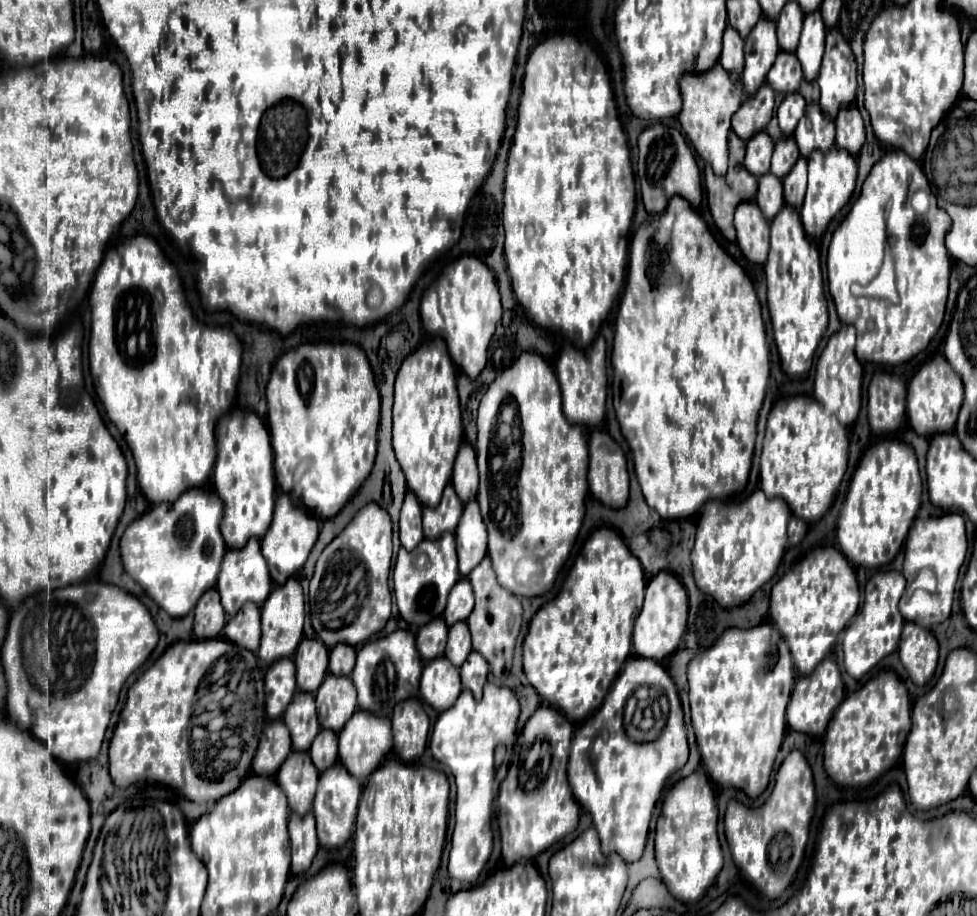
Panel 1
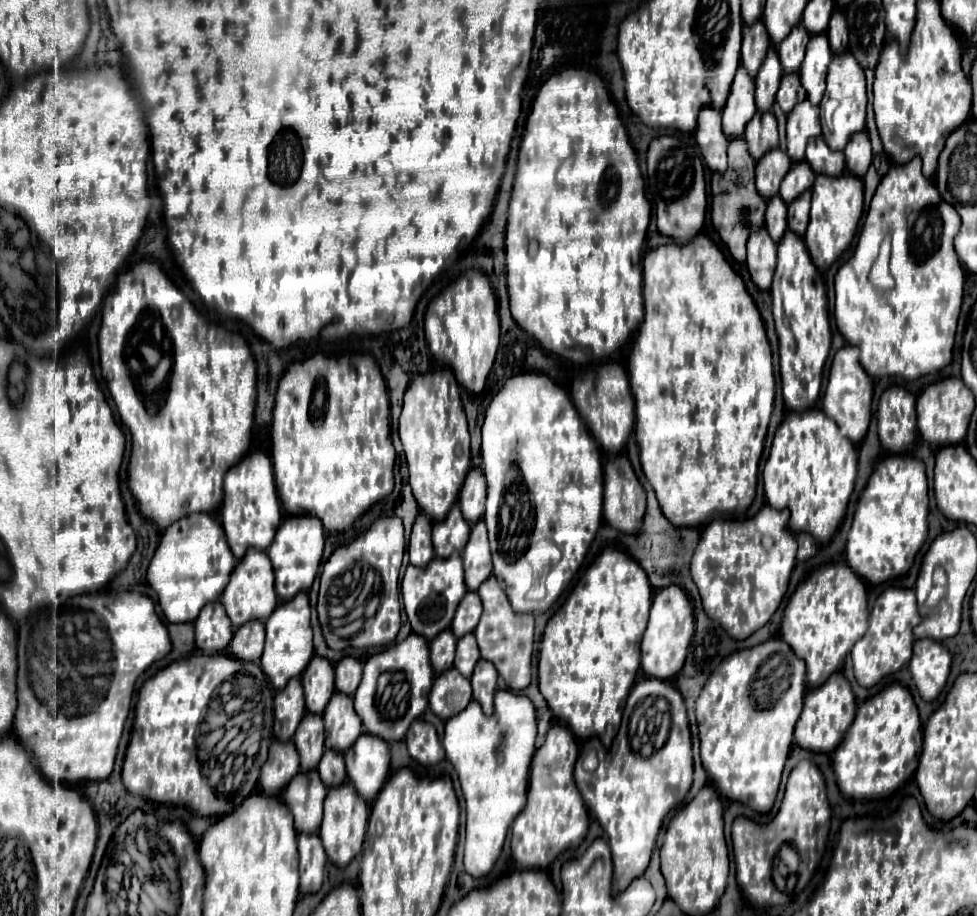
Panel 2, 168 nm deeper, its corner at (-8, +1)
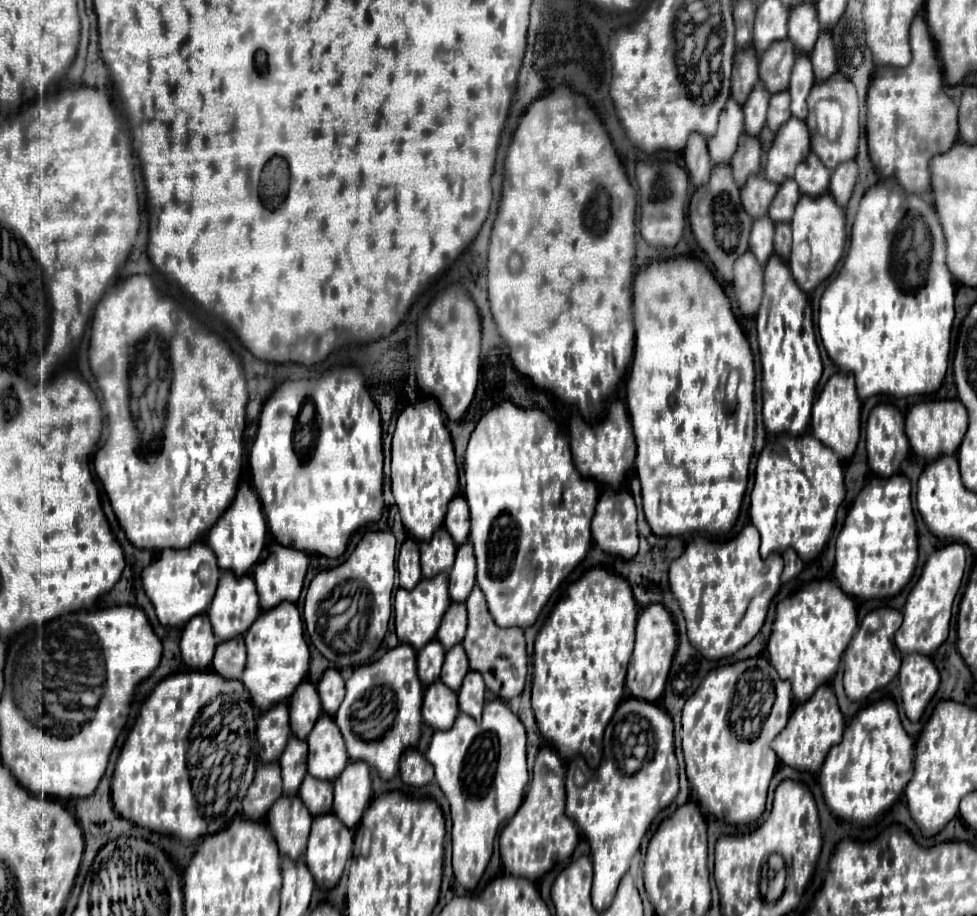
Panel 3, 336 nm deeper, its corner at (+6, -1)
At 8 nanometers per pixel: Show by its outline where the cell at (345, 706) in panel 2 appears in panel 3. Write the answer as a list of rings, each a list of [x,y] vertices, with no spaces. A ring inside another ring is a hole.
[[[322,714],[308,734],[308,772],[320,780],[334,780],[348,762],[348,750],[332,716]]]

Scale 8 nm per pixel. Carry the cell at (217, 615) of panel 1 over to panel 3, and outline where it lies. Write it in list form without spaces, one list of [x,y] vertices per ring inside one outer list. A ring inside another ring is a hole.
[[[202,612],[200,616],[194,616],[184,626],[182,640],[180,640],[182,660],[192,670],[210,668],[210,662],[214,658],[216,644],[218,644],[218,640],[216,640],[216,636],[212,632],[210,618],[208,618],[206,612]]]

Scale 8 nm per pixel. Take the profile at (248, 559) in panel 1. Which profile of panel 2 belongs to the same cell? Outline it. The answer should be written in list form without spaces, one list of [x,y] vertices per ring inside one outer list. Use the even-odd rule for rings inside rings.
[[[248,550],[246,558],[238,562],[234,574],[230,576],[230,582],[222,594],[222,604],[232,622],[232,628],[240,628],[250,620],[266,620],[274,612],[278,600],[274,594],[274,572],[270,570],[270,558],[266,558],[266,552]]]

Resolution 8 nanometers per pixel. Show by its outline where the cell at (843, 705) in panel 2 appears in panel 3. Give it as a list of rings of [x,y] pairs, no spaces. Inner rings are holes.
[[[824,684],[820,688],[816,688],[816,692],[804,702],[798,704],[788,720],[788,726],[784,728],[784,732],[780,732],[780,736],[776,736],[774,740],[774,750],[780,758],[780,762],[798,768],[798,770],[808,770],[808,772],[818,772],[828,750],[838,744],[842,740],[842,732],[844,732],[844,716],[838,708],[834,690]]]

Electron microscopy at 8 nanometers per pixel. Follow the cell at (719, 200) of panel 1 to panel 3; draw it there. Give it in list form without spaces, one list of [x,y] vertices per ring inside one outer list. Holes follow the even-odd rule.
[[[716,164],[712,168],[710,182],[696,190],[690,200],[690,228],[694,232],[696,242],[708,254],[716,270],[726,278],[732,280],[732,264],[734,260],[748,250],[748,238],[752,228],[752,218],[744,212],[740,202],[740,188],[732,178],[730,164]]]

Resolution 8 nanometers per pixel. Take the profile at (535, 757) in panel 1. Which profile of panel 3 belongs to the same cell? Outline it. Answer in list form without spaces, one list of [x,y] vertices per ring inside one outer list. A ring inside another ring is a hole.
[[[540,748],[528,792],[518,812],[508,820],[500,832],[500,856],[504,868],[516,878],[540,880],[556,862],[570,858],[578,842],[578,828],[568,820],[564,812],[564,764],[554,748]]]

